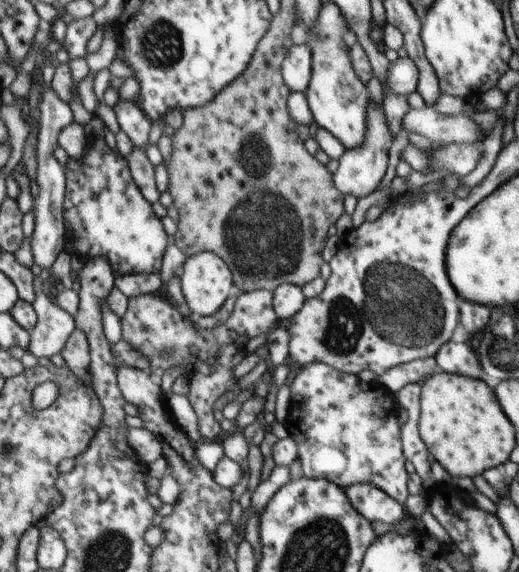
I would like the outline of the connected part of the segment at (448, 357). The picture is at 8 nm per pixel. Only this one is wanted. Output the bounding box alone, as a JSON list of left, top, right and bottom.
[433,340,484,379]

